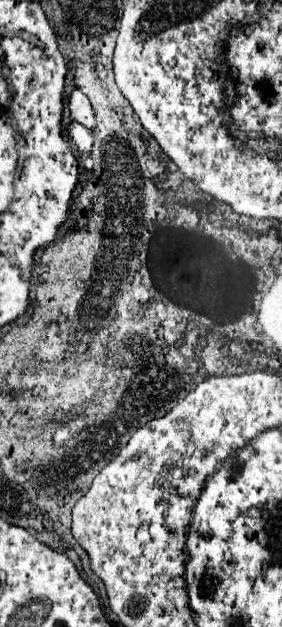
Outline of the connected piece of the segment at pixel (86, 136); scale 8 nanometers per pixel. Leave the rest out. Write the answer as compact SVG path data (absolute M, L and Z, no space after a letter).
M72 122L68 134L70 134L70 138L74 140L74 144L78 146L78 152L80 152L80 156L82 156L84 168L86 168L86 170L92 170L92 160L90 160L90 150L92 150L92 142L94 142L92 132L86 130L86 128L82 128L82 124Z

